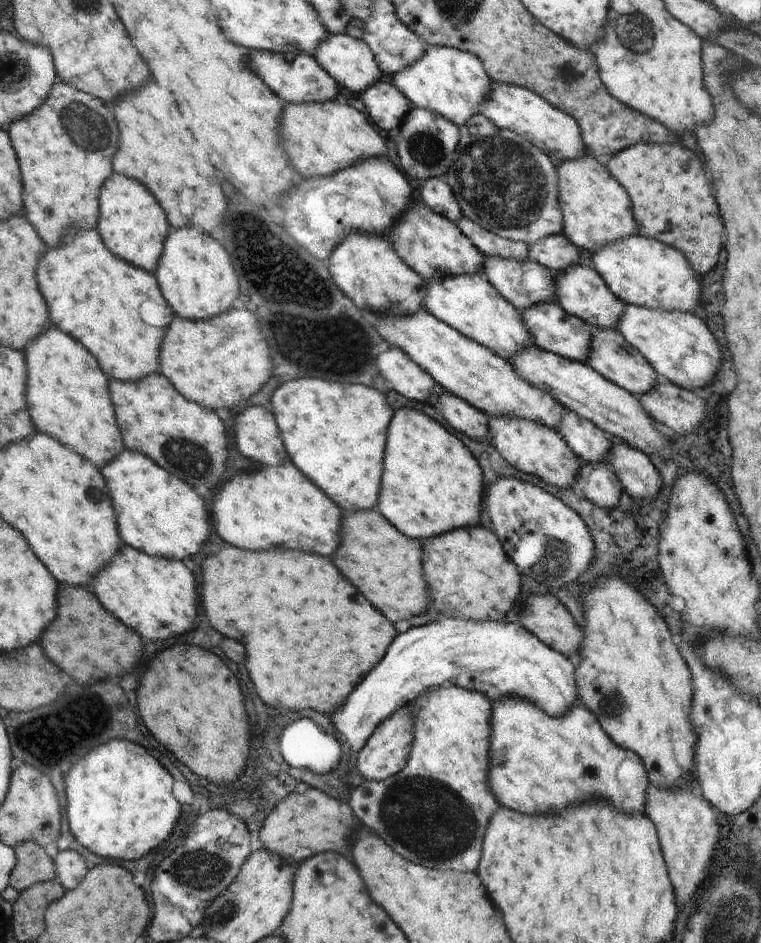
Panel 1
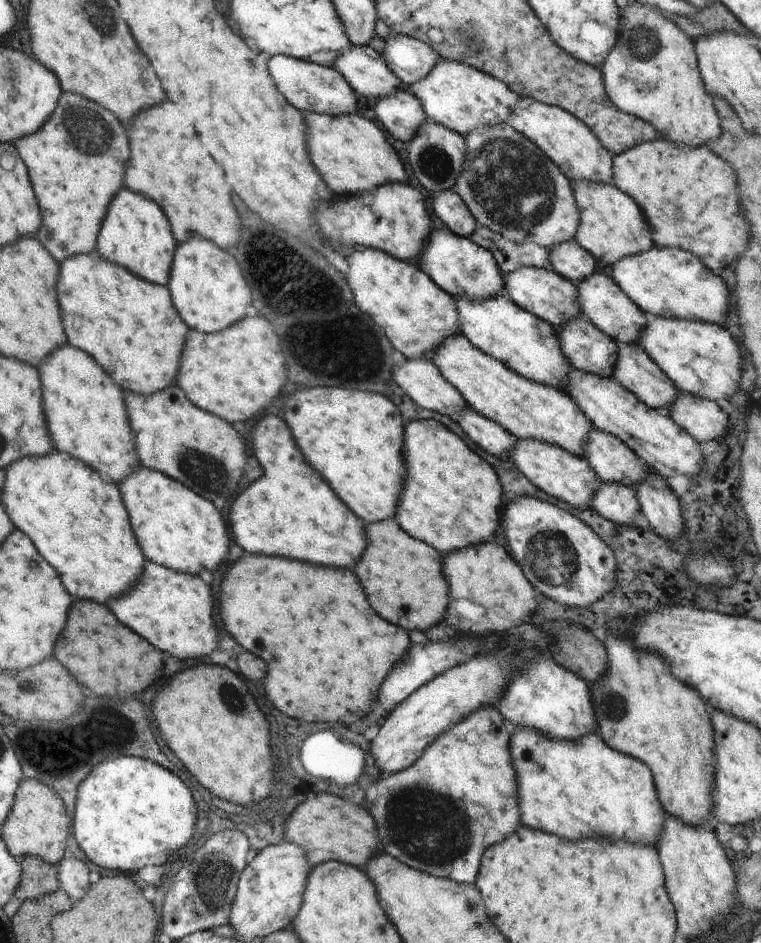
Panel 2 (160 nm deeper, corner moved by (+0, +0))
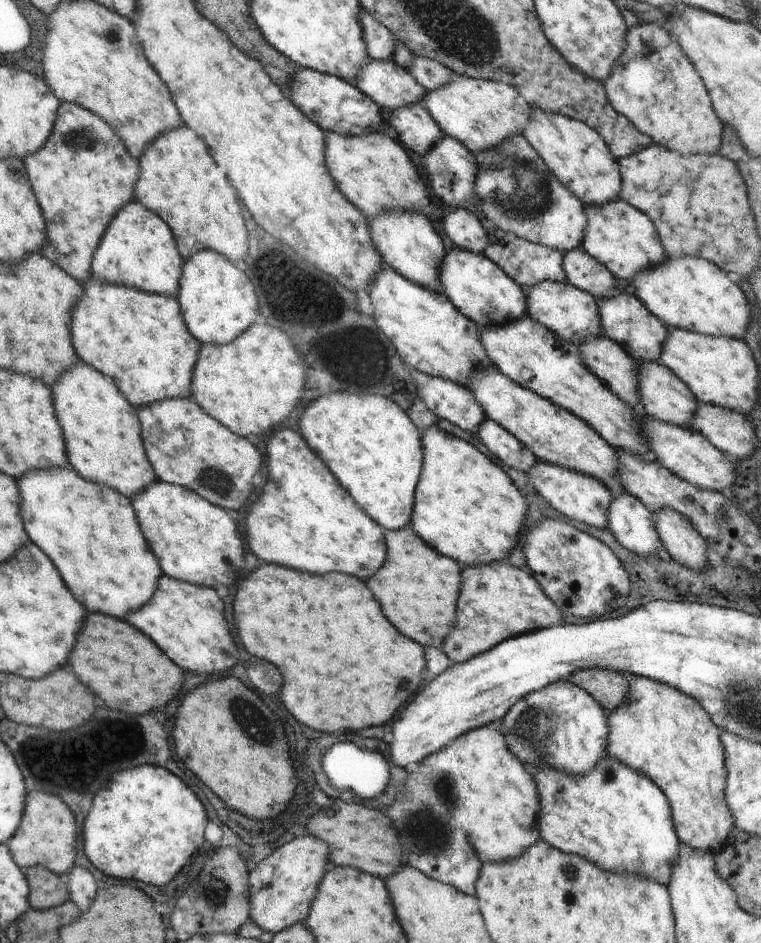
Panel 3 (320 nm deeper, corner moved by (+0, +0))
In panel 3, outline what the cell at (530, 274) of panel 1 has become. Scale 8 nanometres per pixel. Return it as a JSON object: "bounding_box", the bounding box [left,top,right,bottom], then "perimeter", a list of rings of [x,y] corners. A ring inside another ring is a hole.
{"bounding_box":[524,280,603,344],"perimeter":[[[544,280],[544,282],[536,284],[533,288],[526,288],[524,291],[527,314],[544,327],[550,328],[561,339],[578,344],[603,335],[600,318],[598,318],[598,305],[588,292],[583,292],[568,282],[560,283],[552,280]]]}

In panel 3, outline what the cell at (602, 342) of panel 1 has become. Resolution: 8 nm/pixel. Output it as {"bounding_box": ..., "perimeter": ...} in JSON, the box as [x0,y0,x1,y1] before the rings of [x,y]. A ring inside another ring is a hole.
{"bounding_box":[638,362,697,427],"perimeter":[[[638,362],[638,394],[642,411],[660,422],[668,422],[674,426],[690,427],[697,400],[680,378],[676,378],[666,366],[658,362]]]}

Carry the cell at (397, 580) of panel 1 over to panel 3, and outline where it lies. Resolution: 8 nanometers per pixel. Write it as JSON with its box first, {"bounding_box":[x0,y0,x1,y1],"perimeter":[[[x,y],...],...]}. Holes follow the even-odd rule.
{"bounding_box":[368,527,461,648],"perimeter":[[[411,527],[397,531],[383,529],[387,555],[368,588],[380,602],[384,616],[408,638],[423,647],[442,648],[444,639],[457,621],[457,600],[461,591],[460,566],[433,549]]]}

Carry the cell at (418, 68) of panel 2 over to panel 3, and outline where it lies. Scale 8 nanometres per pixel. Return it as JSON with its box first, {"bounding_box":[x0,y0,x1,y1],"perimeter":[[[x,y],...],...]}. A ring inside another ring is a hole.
{"bounding_box":[405,54,457,91],"perimeter":[[[412,54],[411,62],[411,66],[405,69],[410,72],[412,78],[427,91],[442,88],[446,82],[450,84],[450,80],[457,77],[455,74],[452,74],[448,68],[442,66],[442,64],[438,64],[436,60],[426,58],[426,56],[416,56],[416,54]]]}

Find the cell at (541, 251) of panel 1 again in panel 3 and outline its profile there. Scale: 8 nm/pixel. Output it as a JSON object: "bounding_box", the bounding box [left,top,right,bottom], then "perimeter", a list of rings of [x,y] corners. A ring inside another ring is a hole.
{"bounding_box":[562,247,616,304],"perimeter":[[[581,247],[563,254],[562,268],[567,282],[583,292],[588,292],[597,304],[608,296],[616,296],[616,278],[596,258],[589,256]]]}

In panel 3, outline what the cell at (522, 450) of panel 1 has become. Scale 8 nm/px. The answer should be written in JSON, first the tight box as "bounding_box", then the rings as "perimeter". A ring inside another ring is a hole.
{"bounding_box":[527,462,612,529],"perimeter":[[[541,462],[528,470],[527,476],[532,482],[536,491],[554,508],[562,514],[566,520],[578,520],[589,526],[608,529],[608,508],[612,502],[612,496],[608,488],[590,476],[584,476],[576,470],[561,468],[558,464],[549,464]]]}

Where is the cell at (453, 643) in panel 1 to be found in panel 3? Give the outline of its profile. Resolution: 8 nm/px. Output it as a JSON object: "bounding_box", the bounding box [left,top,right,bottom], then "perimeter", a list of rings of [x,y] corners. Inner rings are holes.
{"bounding_box":[499,680,609,777],"perimeter":[[[561,680],[532,691],[524,698],[520,697],[510,710],[501,718],[499,730],[504,735],[507,747],[522,764],[536,767],[556,769],[560,773],[583,777],[593,771],[600,759],[609,756],[607,751],[607,736],[609,733],[606,710],[590,696],[583,688],[577,687],[569,680]]]}

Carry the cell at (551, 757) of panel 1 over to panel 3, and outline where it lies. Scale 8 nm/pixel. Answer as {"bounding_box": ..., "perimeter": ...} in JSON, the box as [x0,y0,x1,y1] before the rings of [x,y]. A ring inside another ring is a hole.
{"bounding_box":[523,756,681,886],"perimeter":[[[610,756],[600,759],[588,775],[575,776],[575,778],[556,769],[536,767],[531,764],[523,765],[535,780],[541,798],[538,824],[542,839],[554,848],[584,857],[604,870],[627,875],[637,873],[641,877],[667,886],[679,857],[681,842],[673,825],[668,799],[653,780]]]}

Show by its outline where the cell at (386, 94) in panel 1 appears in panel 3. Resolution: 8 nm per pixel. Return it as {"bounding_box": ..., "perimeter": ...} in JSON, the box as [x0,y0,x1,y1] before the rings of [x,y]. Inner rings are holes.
{"bounding_box":[388,102,443,155],"perimeter":[[[418,102],[392,110],[388,123],[396,130],[400,143],[420,155],[426,154],[428,148],[443,136],[442,129]]]}

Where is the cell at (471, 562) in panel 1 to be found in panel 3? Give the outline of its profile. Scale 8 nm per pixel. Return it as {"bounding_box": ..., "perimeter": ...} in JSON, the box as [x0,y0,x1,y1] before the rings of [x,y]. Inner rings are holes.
{"bounding_box":[442,560,566,663],"perimeter":[[[508,560],[500,561],[500,562],[491,562],[488,564],[481,565],[472,565],[470,568],[464,568],[462,570],[462,584],[461,591],[457,600],[457,621],[455,625],[451,628],[451,632],[444,639],[442,650],[446,653],[446,656],[453,663],[463,663],[468,659],[475,657],[476,655],[482,654],[491,648],[494,648],[497,644],[500,644],[503,640],[506,640],[510,637],[515,637],[524,633],[532,633],[538,629],[543,629],[546,627],[555,627],[558,625],[562,625],[565,623],[566,615],[563,613],[561,609],[559,609],[553,602],[545,595],[545,592],[542,590],[542,587],[538,584],[538,581],[532,576],[523,572],[518,567],[514,565],[510,565]]]}

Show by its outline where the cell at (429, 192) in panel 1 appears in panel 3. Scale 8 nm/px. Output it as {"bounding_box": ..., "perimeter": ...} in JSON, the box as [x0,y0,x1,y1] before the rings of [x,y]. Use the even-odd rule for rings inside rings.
{"bounding_box":[444,208,488,254],"perimeter":[[[458,208],[445,216],[444,231],[457,248],[483,254],[488,246],[488,236],[481,222],[476,214]]]}

